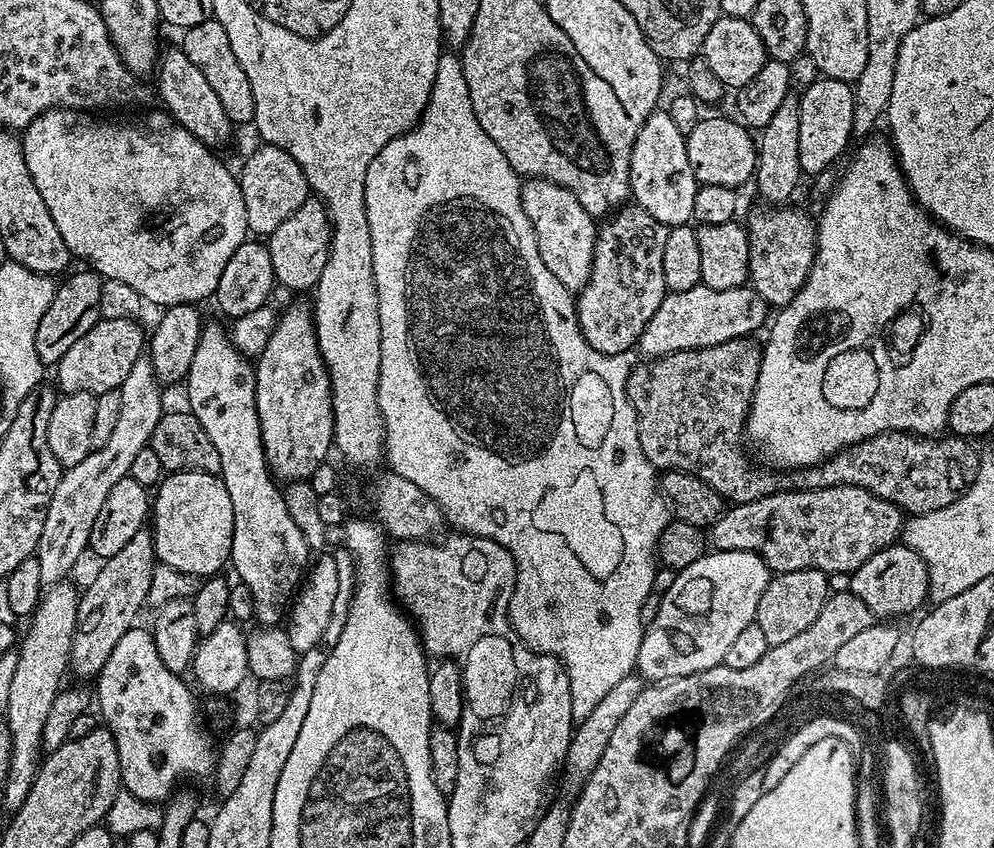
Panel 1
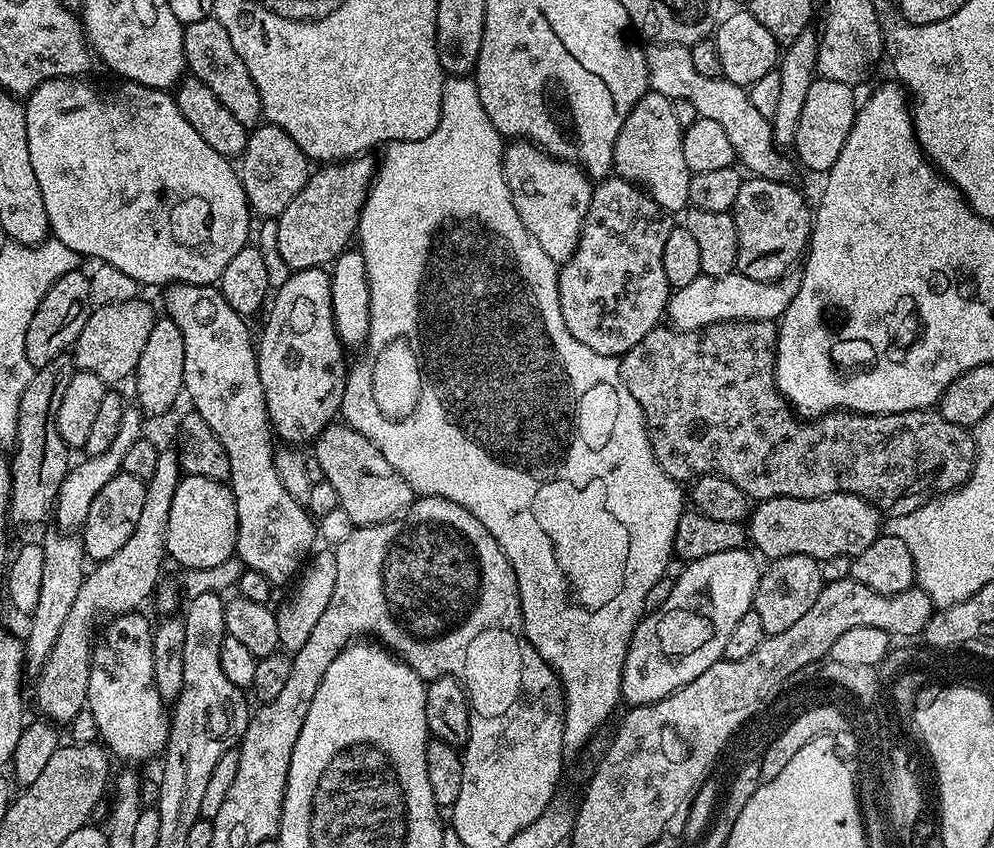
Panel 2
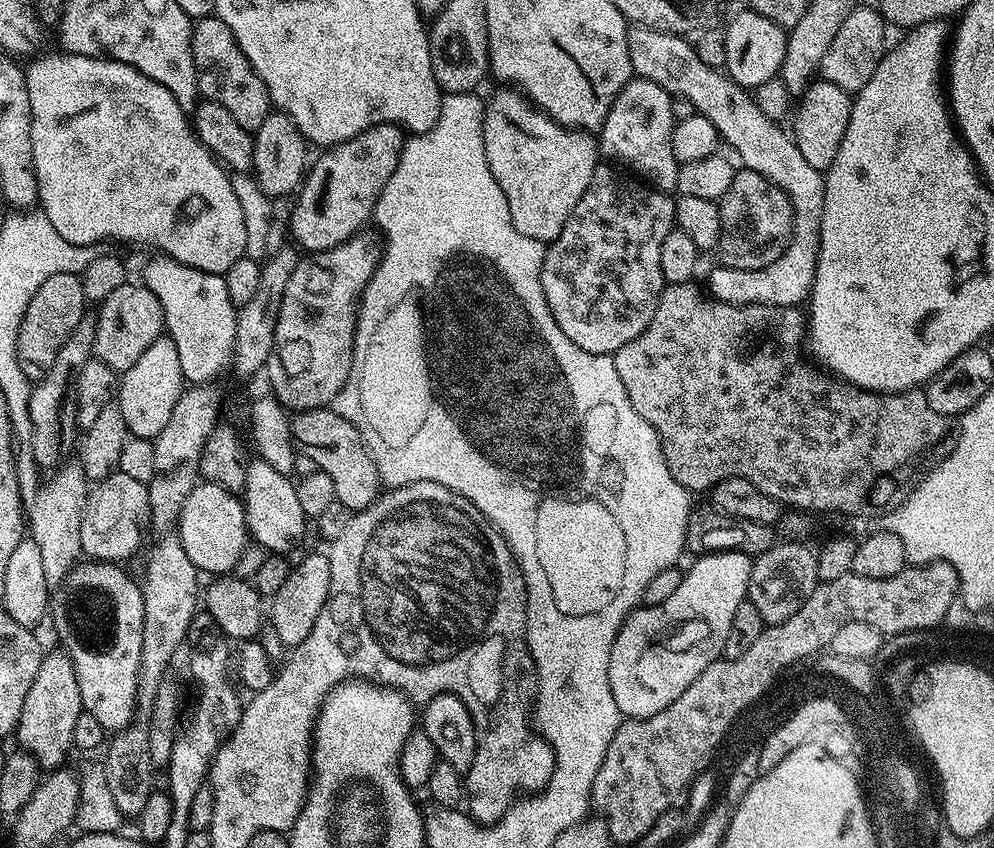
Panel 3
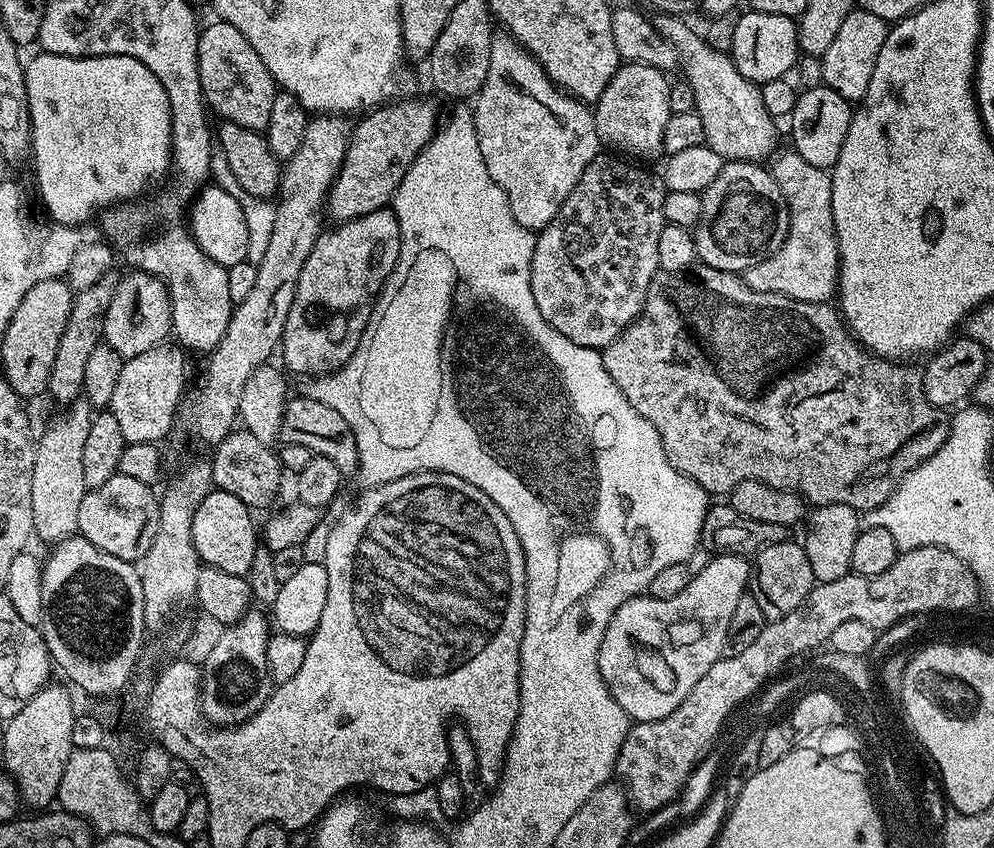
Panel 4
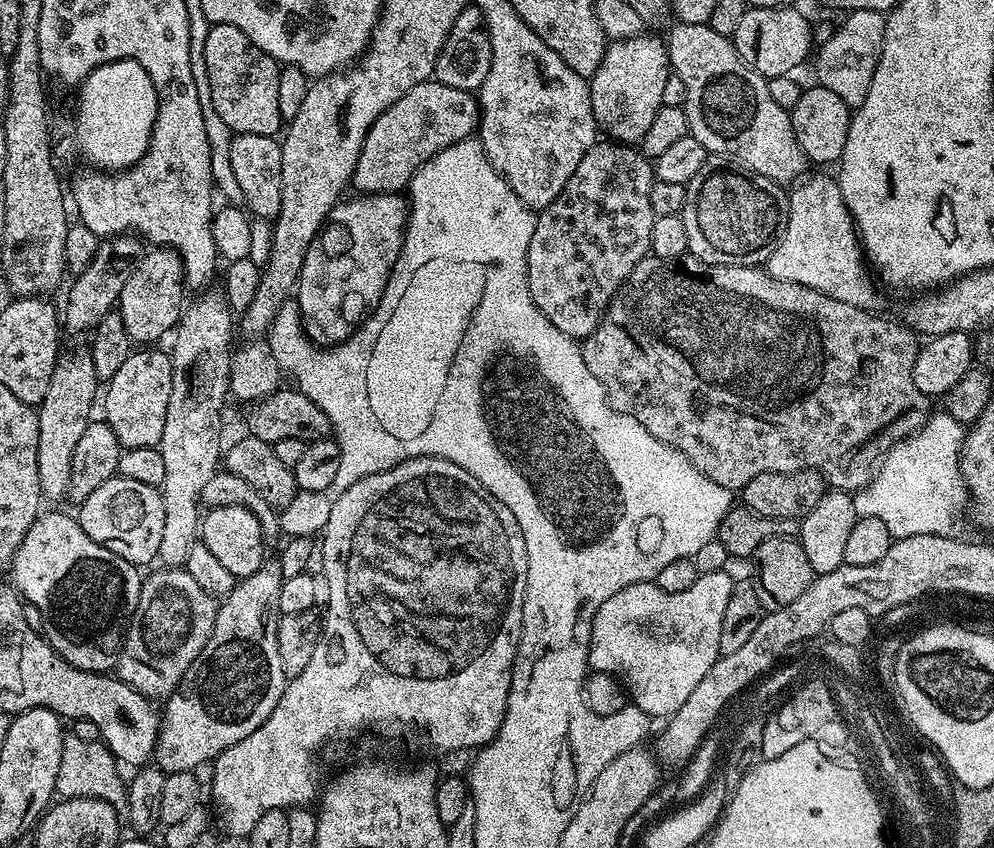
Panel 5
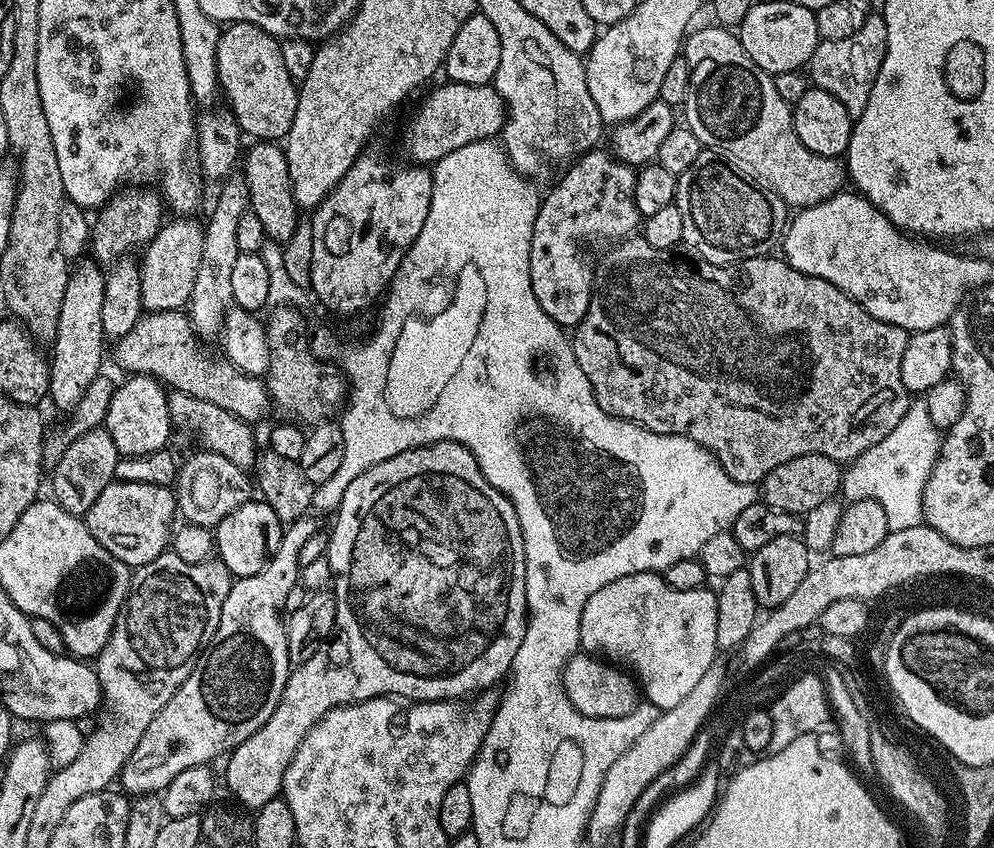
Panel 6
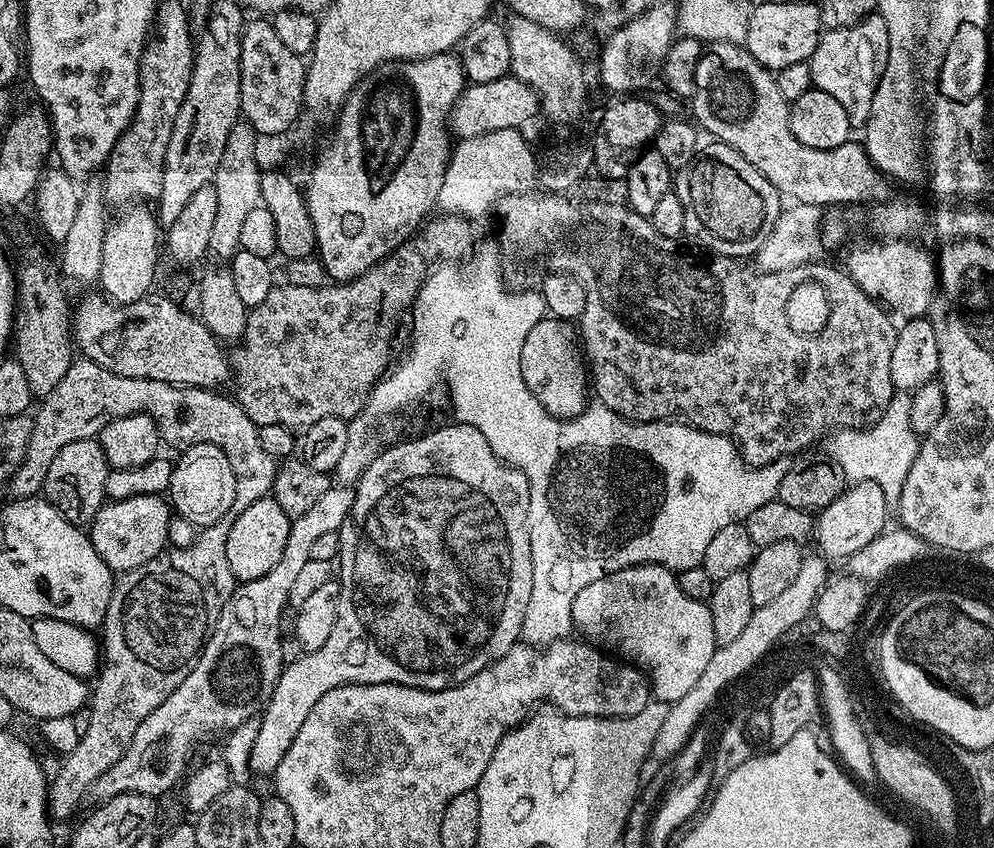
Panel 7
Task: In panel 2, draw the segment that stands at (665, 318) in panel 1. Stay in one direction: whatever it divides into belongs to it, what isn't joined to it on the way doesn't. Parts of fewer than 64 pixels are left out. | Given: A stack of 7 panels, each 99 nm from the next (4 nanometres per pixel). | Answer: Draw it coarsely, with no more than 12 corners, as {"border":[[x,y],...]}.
{"border":[[701,274],[669,295],[666,320],[697,332],[784,315],[800,278]]}

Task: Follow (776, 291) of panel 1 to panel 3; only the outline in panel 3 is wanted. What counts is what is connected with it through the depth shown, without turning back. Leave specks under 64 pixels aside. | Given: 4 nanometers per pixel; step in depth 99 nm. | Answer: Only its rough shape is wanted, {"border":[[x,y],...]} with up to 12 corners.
{"border":[[737,171],[719,200],[719,263],[770,266],[792,237],[792,203]]}

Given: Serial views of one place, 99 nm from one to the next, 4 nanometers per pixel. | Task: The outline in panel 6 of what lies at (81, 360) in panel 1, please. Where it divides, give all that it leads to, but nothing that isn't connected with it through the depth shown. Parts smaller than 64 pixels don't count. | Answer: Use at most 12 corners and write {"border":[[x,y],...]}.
{"border":[[204,224],[160,225],[139,261],[148,312],[183,309],[202,262]]}

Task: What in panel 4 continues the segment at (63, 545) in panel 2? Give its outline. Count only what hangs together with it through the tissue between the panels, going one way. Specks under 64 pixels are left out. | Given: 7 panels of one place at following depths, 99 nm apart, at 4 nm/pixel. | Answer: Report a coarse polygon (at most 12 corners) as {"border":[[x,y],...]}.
{"border":[[73,400],[39,433],[33,533],[78,532],[94,409]]}

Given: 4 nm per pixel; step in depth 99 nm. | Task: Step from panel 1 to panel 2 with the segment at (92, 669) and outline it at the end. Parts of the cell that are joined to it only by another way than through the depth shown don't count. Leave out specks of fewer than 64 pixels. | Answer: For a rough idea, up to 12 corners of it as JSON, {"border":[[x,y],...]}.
{"border":[[161,451],[138,526],[85,575],[38,670],[41,717],[85,711],[96,628],[157,591],[181,479]]}

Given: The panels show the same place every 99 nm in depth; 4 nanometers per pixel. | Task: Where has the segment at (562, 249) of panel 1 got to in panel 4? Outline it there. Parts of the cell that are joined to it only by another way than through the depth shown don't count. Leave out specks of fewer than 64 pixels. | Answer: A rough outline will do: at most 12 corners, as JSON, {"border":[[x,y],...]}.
{"border":[[493,35],[478,146],[523,228],[601,151],[583,100]]}

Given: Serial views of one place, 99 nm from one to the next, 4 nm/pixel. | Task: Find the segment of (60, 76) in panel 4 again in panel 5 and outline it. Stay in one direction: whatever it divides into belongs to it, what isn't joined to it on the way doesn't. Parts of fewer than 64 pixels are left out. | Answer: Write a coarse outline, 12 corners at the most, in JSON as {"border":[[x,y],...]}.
{"border":[[136,60],[79,85],[76,148],[100,170],[133,168],[160,99]]}

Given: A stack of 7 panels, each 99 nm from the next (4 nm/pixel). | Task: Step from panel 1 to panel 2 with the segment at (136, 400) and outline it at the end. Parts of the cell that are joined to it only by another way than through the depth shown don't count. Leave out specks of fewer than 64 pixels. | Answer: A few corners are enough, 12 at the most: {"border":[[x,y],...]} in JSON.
{"border":[[125,407],[106,454],[69,467],[54,505],[57,529],[83,529],[98,490],[142,438],[139,407]]}

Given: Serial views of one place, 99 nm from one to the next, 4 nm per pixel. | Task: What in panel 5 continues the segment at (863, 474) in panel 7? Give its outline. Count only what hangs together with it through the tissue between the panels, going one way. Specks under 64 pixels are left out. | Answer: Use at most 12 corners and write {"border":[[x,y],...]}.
{"border":[[933,415],[853,495],[895,539],[953,535],[966,428]]}

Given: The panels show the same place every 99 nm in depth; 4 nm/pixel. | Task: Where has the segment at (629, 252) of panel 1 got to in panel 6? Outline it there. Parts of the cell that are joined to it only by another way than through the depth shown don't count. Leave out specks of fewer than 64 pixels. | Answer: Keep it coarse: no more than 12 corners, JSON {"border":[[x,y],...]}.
{"border":[[584,153],[536,209],[530,286],[571,330],[594,276],[568,228],[636,228],[637,169]]}

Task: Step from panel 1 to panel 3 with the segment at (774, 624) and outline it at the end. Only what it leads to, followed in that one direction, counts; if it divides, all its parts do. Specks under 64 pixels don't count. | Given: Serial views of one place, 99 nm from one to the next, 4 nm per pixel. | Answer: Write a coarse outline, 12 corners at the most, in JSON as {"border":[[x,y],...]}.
{"border":[[776,542],[753,559],[746,599],[781,624],[818,581],[815,551]]}

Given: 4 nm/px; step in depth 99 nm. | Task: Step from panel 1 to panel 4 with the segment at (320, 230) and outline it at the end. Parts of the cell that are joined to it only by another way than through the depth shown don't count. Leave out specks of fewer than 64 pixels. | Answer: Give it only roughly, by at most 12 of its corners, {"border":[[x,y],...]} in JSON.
{"border":[[428,100],[373,108],[328,192],[333,221],[391,205],[438,131]]}

